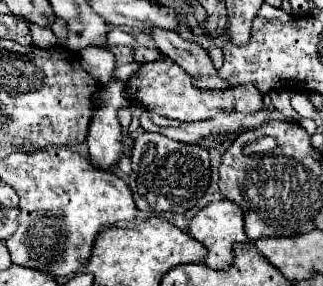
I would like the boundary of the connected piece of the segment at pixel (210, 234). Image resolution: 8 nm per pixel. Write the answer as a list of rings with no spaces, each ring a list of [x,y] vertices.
[[[229,200],[213,202],[197,212],[197,216],[189,224],[189,234],[207,246],[209,254],[205,258],[205,264],[213,270],[227,270],[233,262],[233,248],[235,244],[243,244],[247,240],[243,232],[243,214],[241,208]]]

